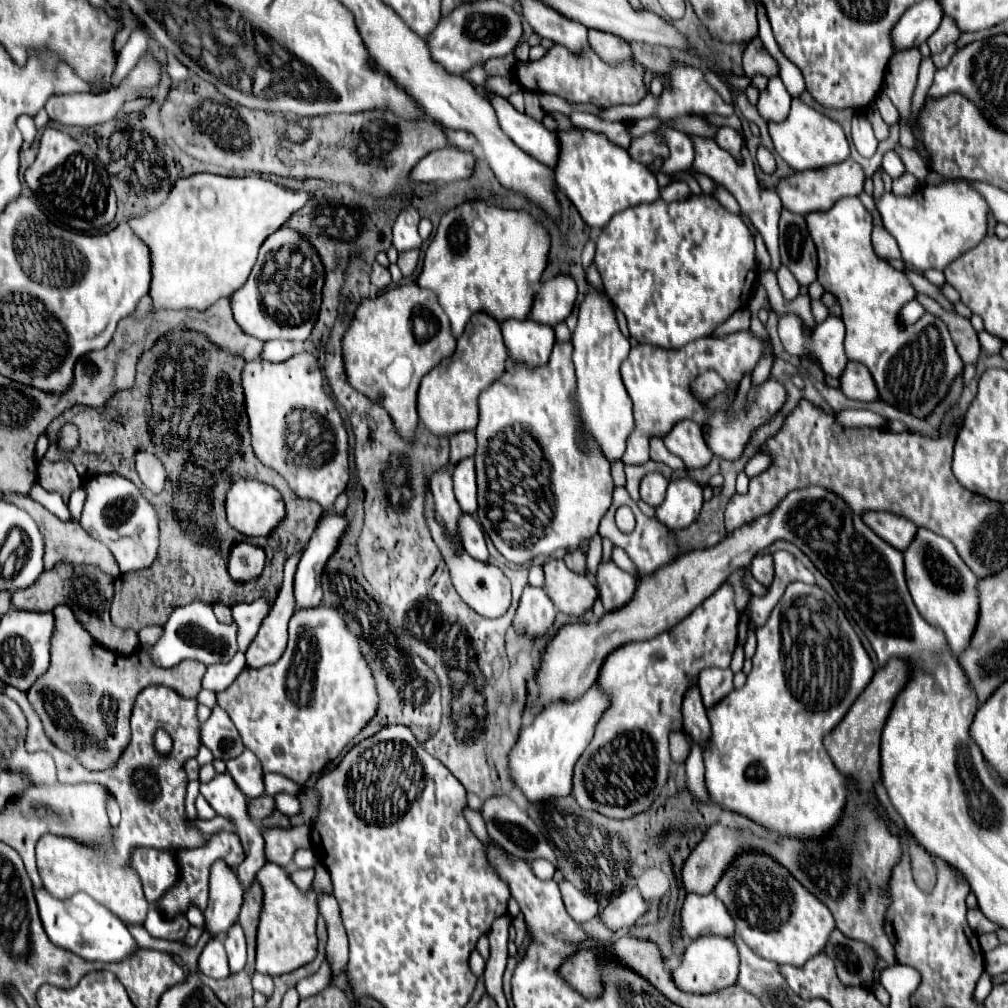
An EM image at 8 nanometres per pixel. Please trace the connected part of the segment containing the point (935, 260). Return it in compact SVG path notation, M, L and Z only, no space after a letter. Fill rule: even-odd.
M949 180L939 186L923 186L911 196L895 196L885 192L875 204L885 230L897 240L905 266L925 272L929 268L943 270L951 260L975 248L987 232L989 206L983 196L965 180Z

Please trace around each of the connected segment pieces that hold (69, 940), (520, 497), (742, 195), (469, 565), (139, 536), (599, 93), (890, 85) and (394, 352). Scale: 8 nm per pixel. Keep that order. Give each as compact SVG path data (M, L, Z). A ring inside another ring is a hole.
M39 888L35 890L35 898L39 904L43 928L53 944L67 948L89 962L121 962L139 950L127 926L111 910L103 908L87 894L77 892L69 900L57 900L45 888Z
M571 342L557 344L549 358L549 364L537 370L523 368L519 364L507 366L505 374L493 382L479 396L479 424L477 424L477 452L475 452L475 468L477 468L477 498L479 498L479 522L483 530L493 540L495 548L513 564L527 566L537 556L549 556L555 550L567 550L579 546L579 540L591 538L597 528L601 516L611 506L613 478L609 472L609 464L602 455L594 438L581 430L580 420L576 415L573 395L576 389L575 368L571 368ZM579 436L583 438L588 450L581 452L575 442ZM491 510L501 510L503 520L495 522L491 518ZM521 518L527 520L529 526L521 526L521 522L511 522Z
M691 136L691 142L695 146L695 162L693 162L693 168L707 174L709 178L713 178L715 182L723 184L739 202L741 206L741 212L753 222L753 226L763 234L763 240L767 244L767 250L771 254L771 268L777 270L779 268L779 248L777 248L777 236L779 236L779 230L777 230L777 222L779 222L779 214L781 214L781 200L779 196L775 194L775 190L763 190L759 188L759 180L755 176L755 170L753 170L753 160L747 152L745 160L739 164L727 150L719 148L719 144L713 140L713 138L703 138L703 136Z
M427 486L425 516L427 516L427 526L431 528L431 538L435 540L435 544L439 544L439 550L443 552L447 568L451 570L453 586L459 592L459 596L475 612L479 612L485 618L499 618L499 616L503 616L507 612L507 608L511 606L511 584L509 584L509 578L503 574L501 568L497 568L493 564L479 564L479 562L471 560L471 556L467 556L465 548L463 548L463 556L451 556L451 552L447 552L447 544L443 544L443 528L439 528L439 520L435 520L435 500L431 500L429 486Z
M99 474L87 482L85 490L87 498L79 520L83 530L91 538L103 542L115 554L121 572L149 567L157 556L159 519L139 488L119 474Z
M555 44L543 58L539 58L535 62L517 60L515 78L519 80L523 90L549 92L549 94L557 94L573 104L591 102L591 104L597 104L603 108L609 108L613 104L637 104L647 94L647 90L643 86L643 66L639 62L635 66L617 64L611 68L593 50L573 54L565 46L559 46L559 44Z
M919 48L897 52L887 66L887 74L883 80L883 92L891 98L895 108L899 110L899 128L903 132L903 146L913 146L913 134L909 126L911 116L911 100L917 86L917 70L919 70L921 54Z
M405 284L405 286L397 286L397 288L389 288L385 290L381 296L377 298L367 298L363 300L363 304L359 304L359 308L355 310L351 324L343 336L343 360L345 360L345 374L349 384L361 392L363 396L367 396L369 400L377 402L379 406L383 406L389 416L393 418L393 424L399 432L399 436L403 436L403 440L407 440L409 444L415 442L415 434L417 434L417 426L419 426L419 418L417 418L417 388L421 378L433 368L437 366L443 358L451 356L455 352L455 338L451 336L449 330L449 320L447 314L443 312L443 308L437 302L437 296L431 290L423 290L417 288L417 284ZM395 356L407 356L413 360L415 364L415 372L411 378L411 384L407 386L407 390L397 390L387 382L385 376L385 368L393 362Z

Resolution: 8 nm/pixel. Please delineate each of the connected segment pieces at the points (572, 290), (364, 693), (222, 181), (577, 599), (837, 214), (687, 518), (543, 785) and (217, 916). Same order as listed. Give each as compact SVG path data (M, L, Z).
M557 276L539 286L533 300L531 320L555 326L571 314L575 298L577 298L575 280L571 280L571 276Z
M311 608L311 610L297 610L291 620L289 620L289 644L287 644L287 650L285 654L275 662L275 664L269 664L269 666L263 666L259 670L253 670L253 668L243 668L243 672L235 678L235 682L231 684L231 688L225 688L223 692L215 692L217 696L217 706L223 708L229 718L233 720L233 724L237 726L241 738L243 738L243 744L245 748L249 748L259 760L261 760L261 766L263 766L263 772L277 772L277 774L283 774L283 772L293 772L293 782L297 784L305 784L309 776L321 772L331 760L335 760L339 756L339 752L349 744L349 740L353 740L359 730L373 718L375 710L377 710L377 690L375 690L375 682L373 682L373 674L369 670L369 666L365 664L363 656L361 656L361 650L359 650L359 644L357 644L357 638L355 634L351 634L343 622L343 618L339 616L339 612L335 608Z
M193 174L189 178L179 178L173 184L169 200L153 210L155 214L129 220L131 230L147 244L151 252L149 296L153 310L205 310L219 298L231 296L245 284L263 240L273 234L309 198L311 192L289 190L259 176L225 178L213 174Z
M549 560L545 564L545 590L559 612L581 616L593 606L597 596L595 586L585 574L575 574L563 560Z
M847 196L843 200L837 200L837 204L829 208L829 212L811 212L805 218L819 256L817 282L823 286L825 292L831 292L841 306L841 318L847 328L845 334L847 358L861 362L869 368L877 384L879 398L883 402L895 406L901 412L909 412L911 416L925 420L947 396L953 380L957 376L963 376L963 368L965 368L961 356L955 350L951 334L947 332L947 324L943 324L939 316L931 316L929 312L925 312L913 326L899 328L897 314L903 302L909 300L907 296L915 296L915 288L909 284L903 272L895 270L873 252L873 244L871 244L873 216L857 196Z
M675 478L667 488L663 504L657 506L657 518L673 530L687 528L693 524L701 512L703 488L693 478Z
M593 684L579 700L551 704L541 710L531 726L523 728L515 746L509 752L511 782L525 794L531 804L571 794L573 766L593 738L595 724L609 706L609 698Z
M217 860L211 866L205 928L211 930L213 936L223 936L225 930L237 920L241 904L243 904L243 888L235 870L225 860Z

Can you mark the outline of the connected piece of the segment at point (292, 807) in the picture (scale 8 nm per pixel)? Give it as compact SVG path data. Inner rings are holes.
M275 794L275 804L277 804L277 810L281 810L287 816L295 816L299 812L299 800L297 800L297 796Z

